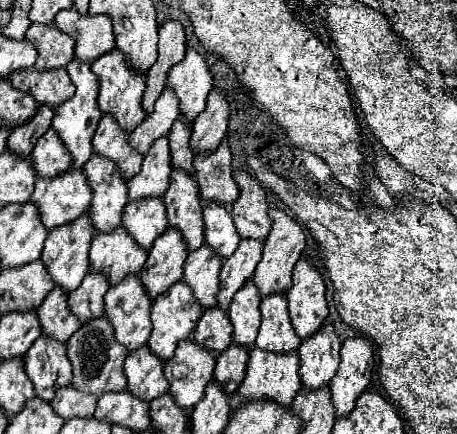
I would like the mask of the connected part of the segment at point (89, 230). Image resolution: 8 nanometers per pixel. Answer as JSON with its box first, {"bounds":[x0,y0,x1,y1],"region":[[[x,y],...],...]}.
{"bounds":[41,215,93,293],"region":[[[87,215],[79,217],[77,221],[69,223],[69,225],[61,225],[55,227],[53,231],[49,231],[43,253],[41,253],[41,261],[45,263],[47,271],[51,273],[51,279],[57,287],[61,287],[65,293],[71,293],[79,287],[79,283],[83,281],[83,277],[89,273],[89,245],[93,239],[93,227],[91,221],[87,219]]]}

